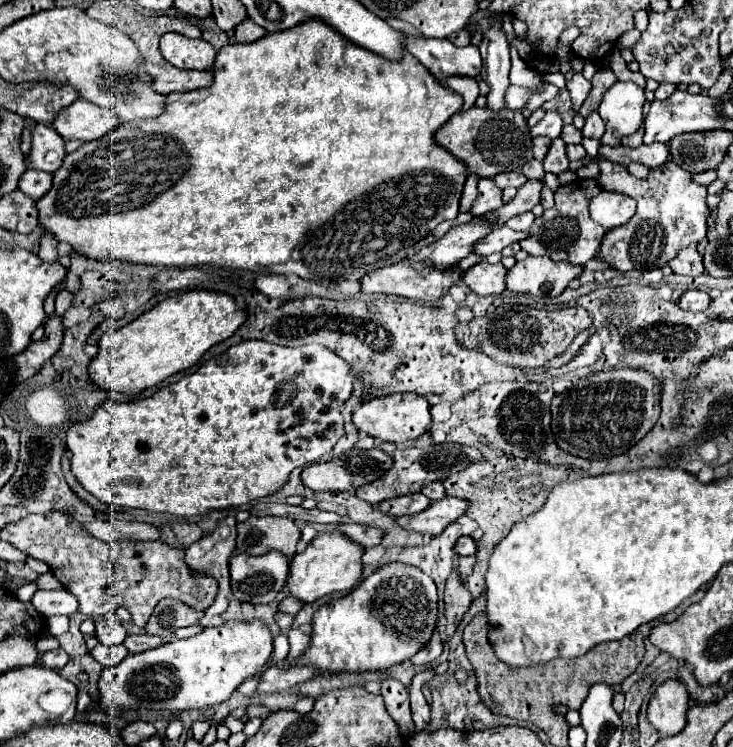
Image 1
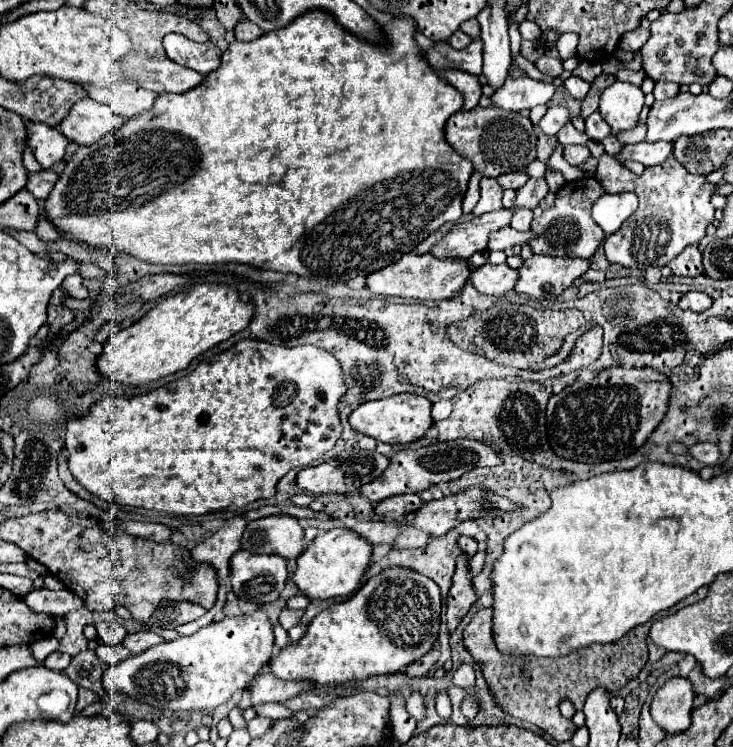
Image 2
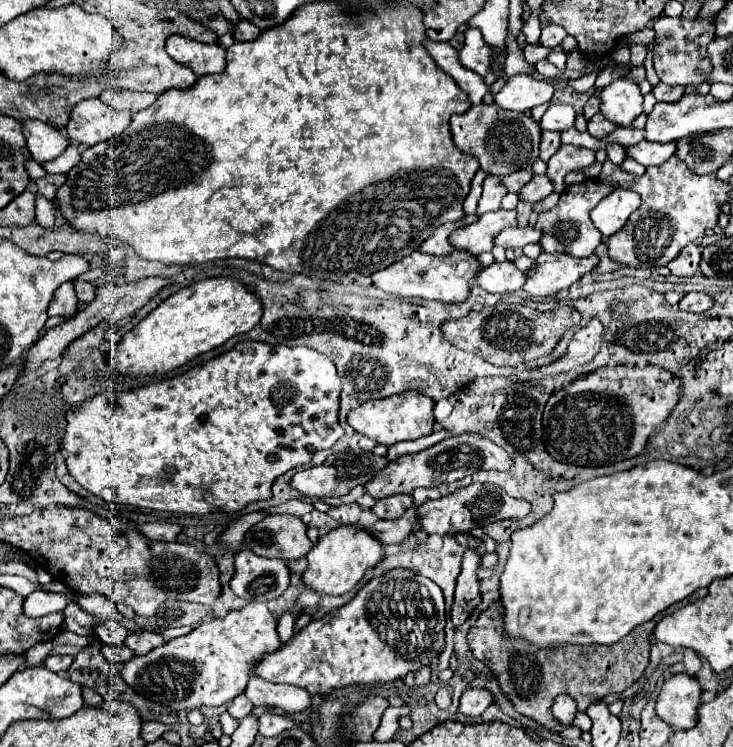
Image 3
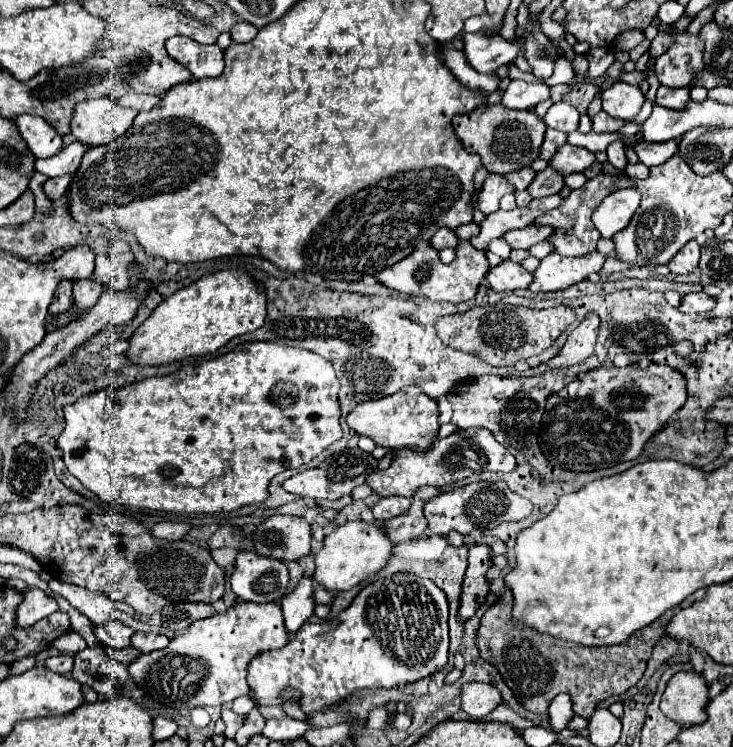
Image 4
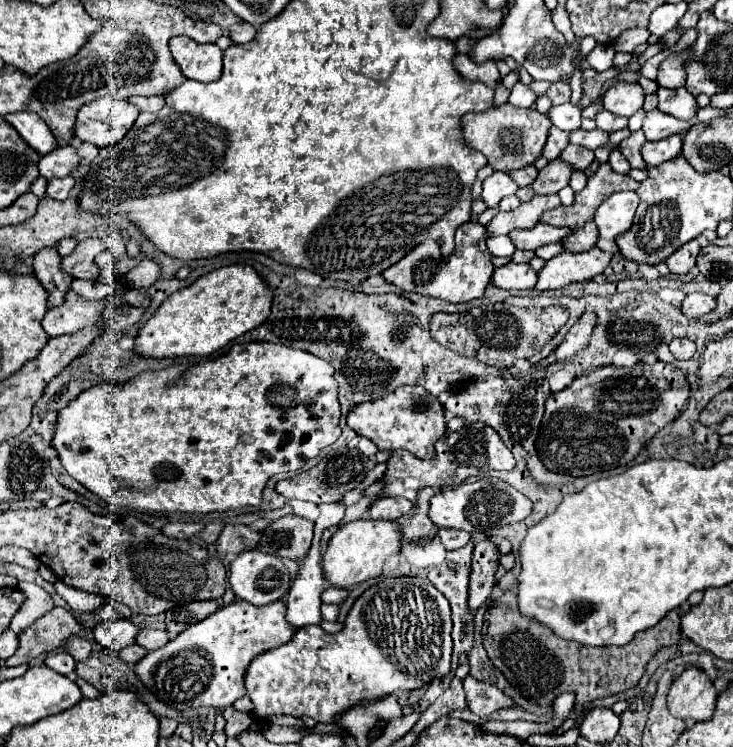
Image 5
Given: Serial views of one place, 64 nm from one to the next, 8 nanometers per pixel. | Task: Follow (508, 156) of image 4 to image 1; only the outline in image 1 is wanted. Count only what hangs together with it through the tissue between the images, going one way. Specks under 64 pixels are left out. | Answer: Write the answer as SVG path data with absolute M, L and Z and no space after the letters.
M470 108L466 112L456 112L436 134L436 144L446 148L454 158L462 160L468 172L478 178L494 178L500 172L516 170L532 160L532 136L526 126L526 118L518 110L488 110L488 108Z

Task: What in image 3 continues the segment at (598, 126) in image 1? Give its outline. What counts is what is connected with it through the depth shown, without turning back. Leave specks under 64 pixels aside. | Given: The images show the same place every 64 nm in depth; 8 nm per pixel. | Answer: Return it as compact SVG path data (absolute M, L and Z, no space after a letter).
M600 112L594 114L594 116L588 120L588 132L590 132L594 138L604 138L604 136L608 136L612 130L616 130L616 126L610 124Z

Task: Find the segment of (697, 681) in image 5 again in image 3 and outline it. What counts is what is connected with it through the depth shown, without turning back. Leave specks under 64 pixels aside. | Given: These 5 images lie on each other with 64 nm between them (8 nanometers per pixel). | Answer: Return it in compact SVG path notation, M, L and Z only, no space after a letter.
M676 674L672 676L670 680L664 682L660 694L658 694L658 700L656 700L656 714L662 722L666 722L672 730L690 730L696 726L696 720L698 720L698 706L700 706L700 694L702 694L702 688L700 684L696 682L696 678L688 676L688 674Z

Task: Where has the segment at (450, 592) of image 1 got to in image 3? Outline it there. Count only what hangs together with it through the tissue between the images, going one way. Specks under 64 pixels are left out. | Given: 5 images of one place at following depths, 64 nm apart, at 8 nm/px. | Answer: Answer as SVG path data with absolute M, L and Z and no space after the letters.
M466 550L462 558L462 572L456 580L454 590L454 604L450 610L450 618L454 626L460 626L466 622L470 612L480 604L480 584L478 584L478 562L480 554L476 550Z

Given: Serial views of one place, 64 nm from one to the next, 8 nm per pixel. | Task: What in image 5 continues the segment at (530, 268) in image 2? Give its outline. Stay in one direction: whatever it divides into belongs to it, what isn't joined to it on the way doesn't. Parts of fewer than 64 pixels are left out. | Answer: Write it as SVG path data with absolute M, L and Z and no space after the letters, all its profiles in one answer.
M596 246L580 254L562 252L550 258L544 264L544 268L538 272L538 282L534 290L556 290L572 282L590 280L596 274L604 272L604 268L610 264L610 258L612 254L606 254Z

